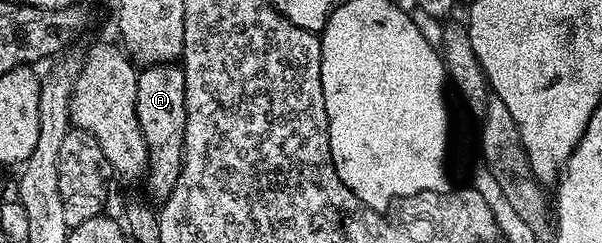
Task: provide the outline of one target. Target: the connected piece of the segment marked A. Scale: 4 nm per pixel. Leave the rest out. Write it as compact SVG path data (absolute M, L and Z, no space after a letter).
M175 64L148 66L138 71L137 120L147 137L147 190L162 204L173 192L183 167L185 140L185 76Z

